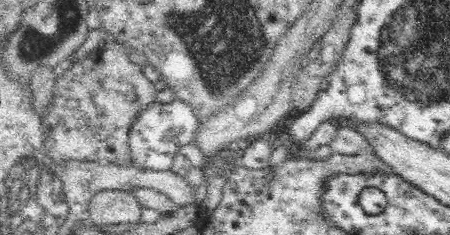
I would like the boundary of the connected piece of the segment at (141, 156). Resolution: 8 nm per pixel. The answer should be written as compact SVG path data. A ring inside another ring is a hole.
M175 98L170 103L154 102L145 107L134 119L129 131L130 157L129 161L137 167L146 169L170 170L172 160L179 154L182 146L193 143L198 130L198 120L190 104Z

